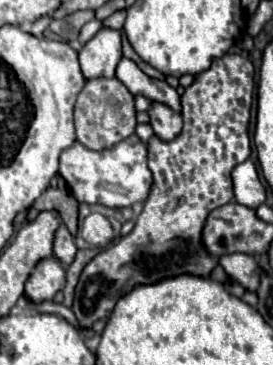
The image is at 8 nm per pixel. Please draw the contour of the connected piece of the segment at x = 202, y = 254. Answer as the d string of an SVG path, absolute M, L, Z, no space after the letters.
M226 54L224 58L214 60L212 68L198 74L194 84L186 88L186 92L182 94L184 128L180 136L176 136L172 142L162 142L156 136L152 136L152 140L148 142L148 168L152 172L152 188L144 202L144 210L136 218L132 232L124 236L120 242L116 242L114 246L94 256L82 270L80 282L76 286L76 298L72 310L84 328L90 328L96 320L108 318L118 298L128 294L134 286L156 284L160 280L182 276L182 274L210 278L212 270L218 266L218 260L212 258L212 254L206 250L202 242L202 228L208 214L214 208L224 206L234 198L230 172L236 164L250 158L252 150L250 150L248 124L250 124L252 96L254 96L254 66L248 58L238 54Z

